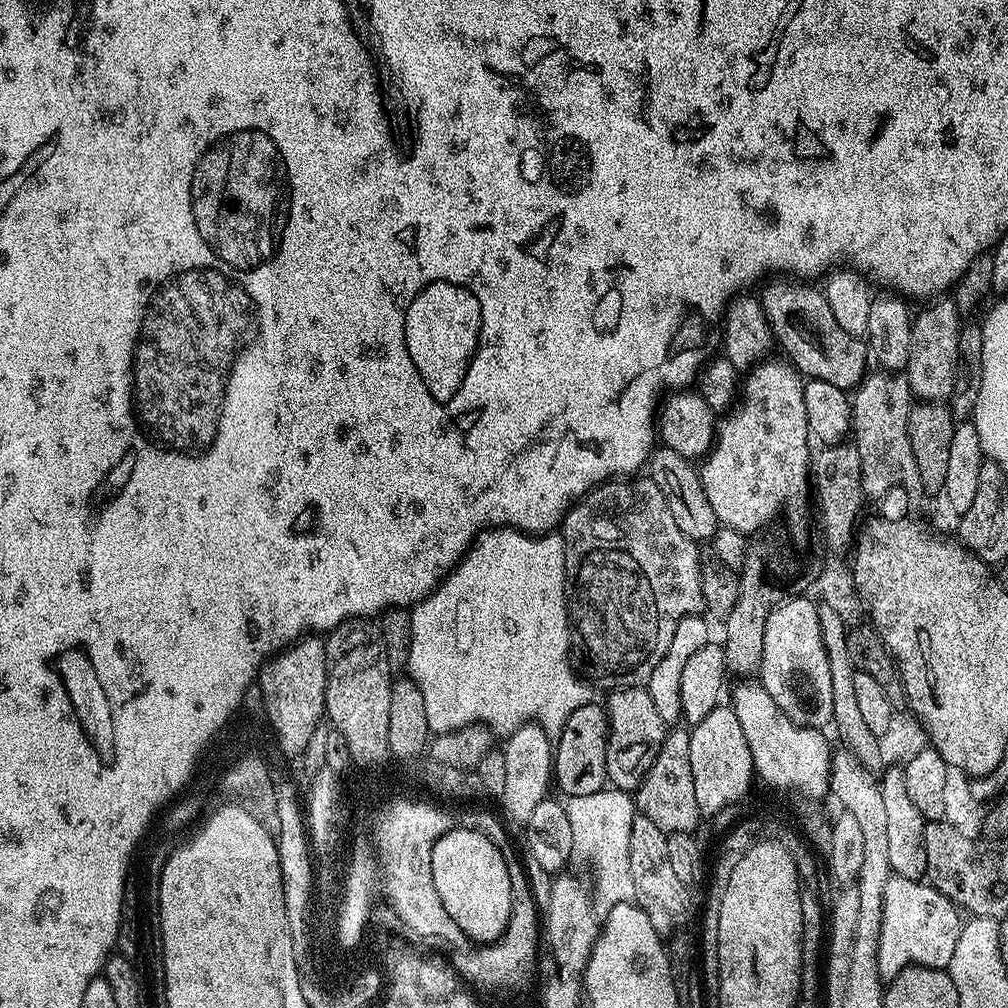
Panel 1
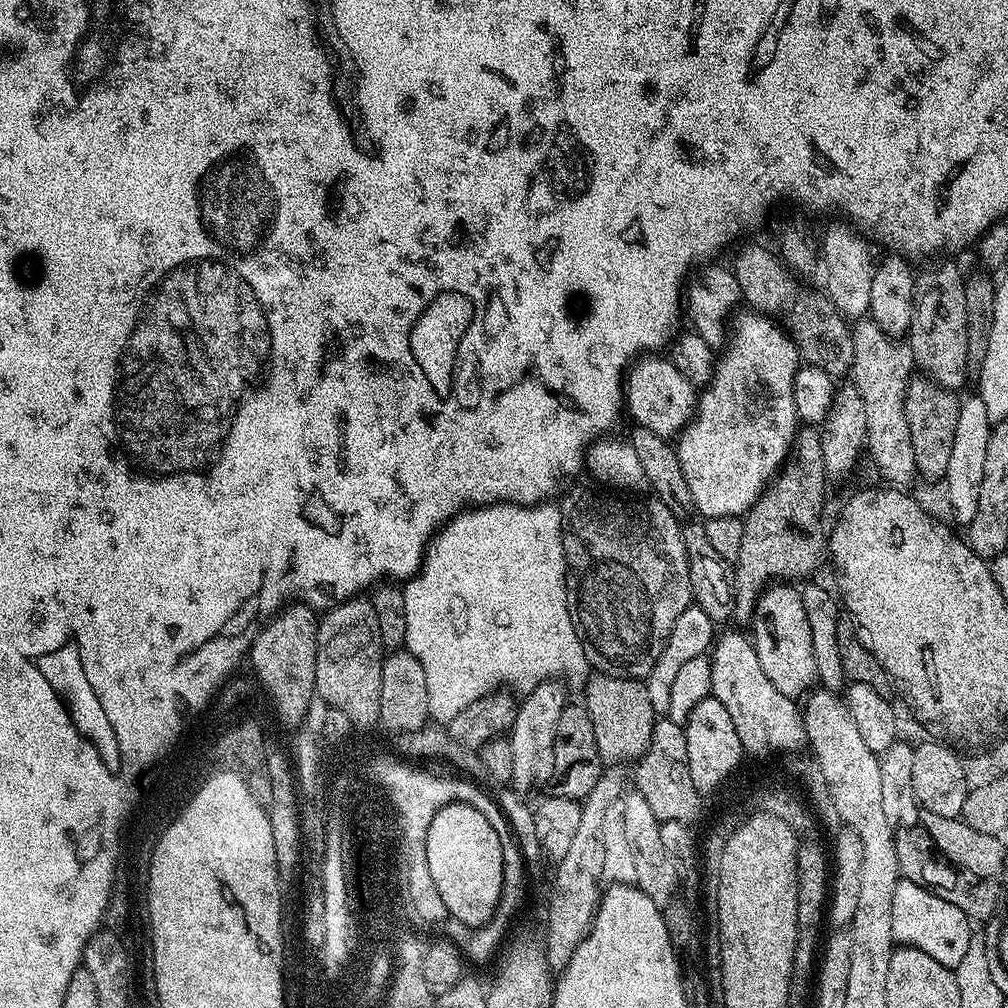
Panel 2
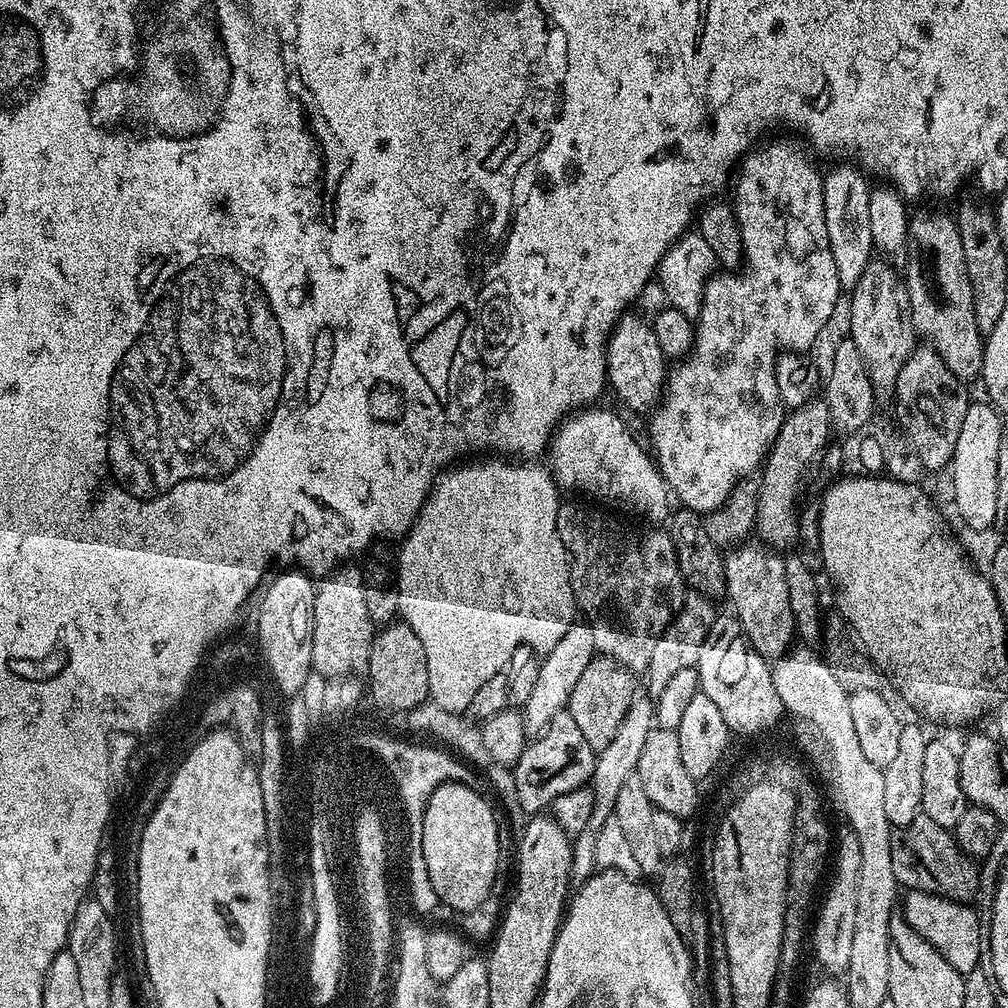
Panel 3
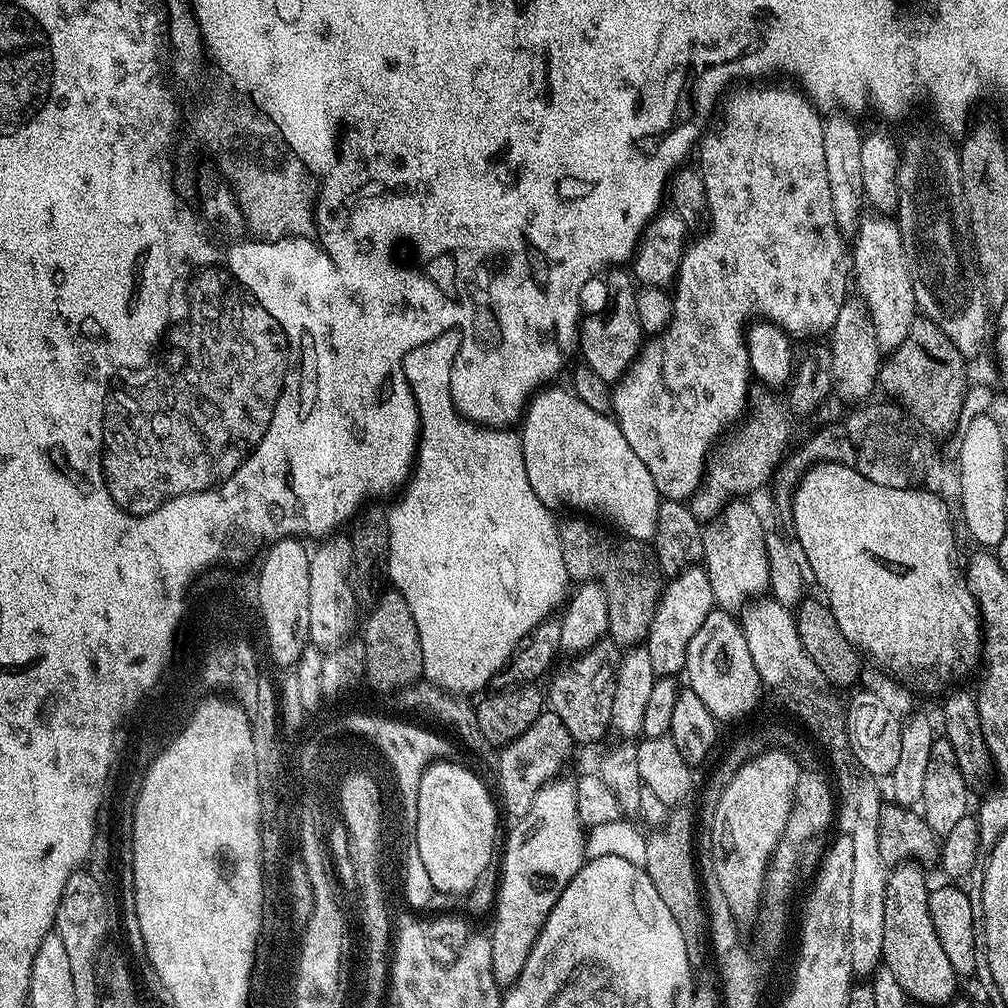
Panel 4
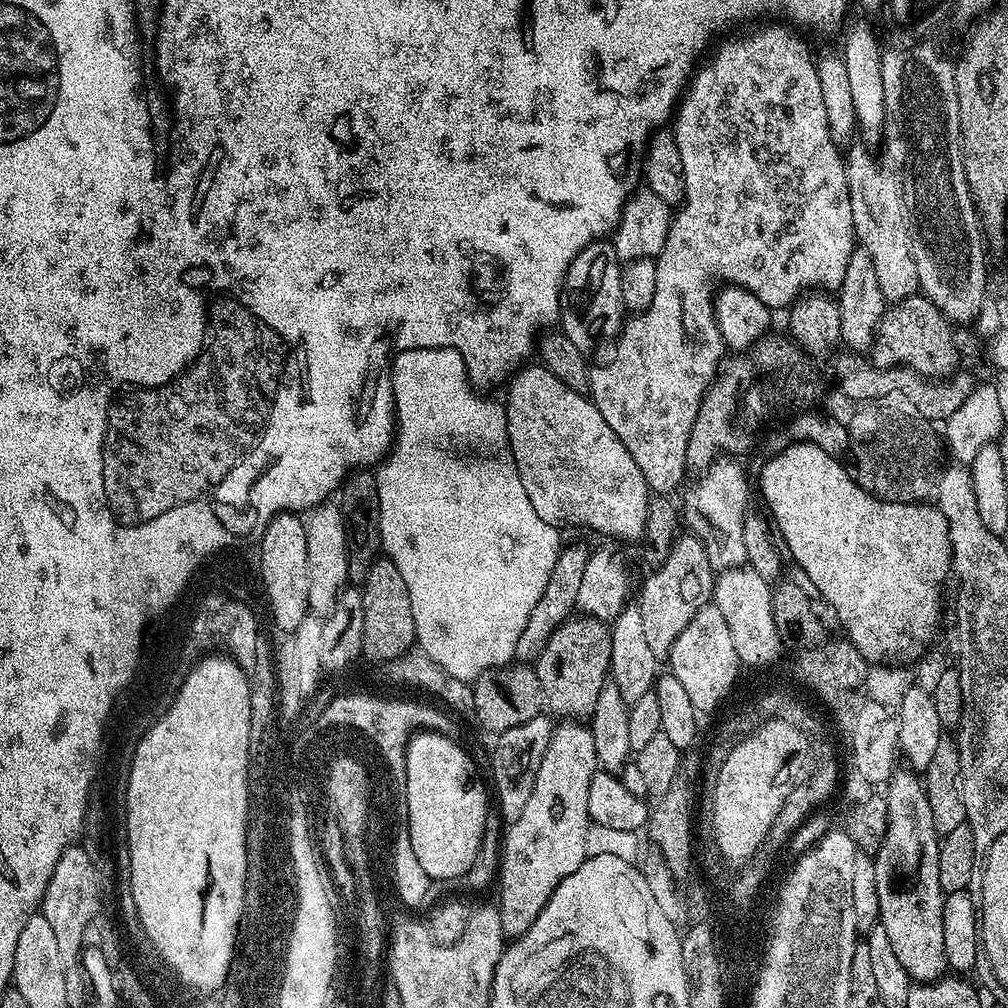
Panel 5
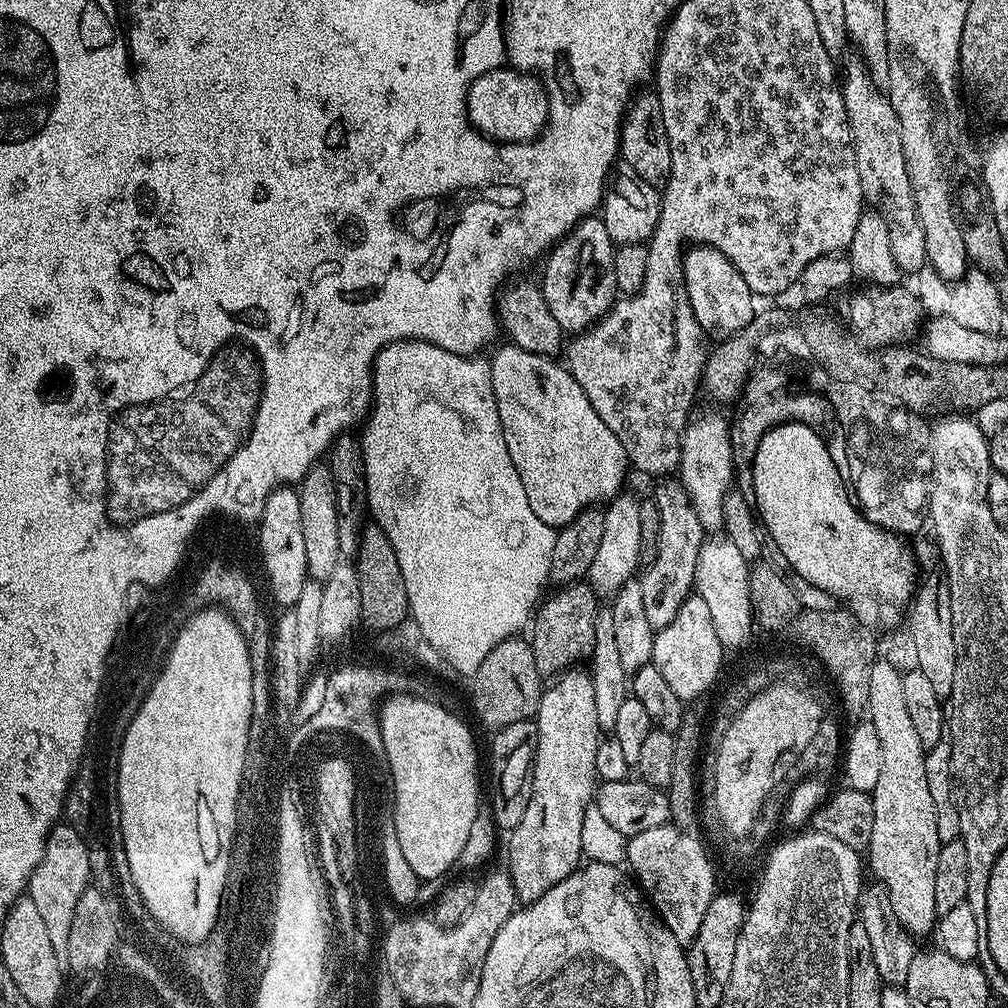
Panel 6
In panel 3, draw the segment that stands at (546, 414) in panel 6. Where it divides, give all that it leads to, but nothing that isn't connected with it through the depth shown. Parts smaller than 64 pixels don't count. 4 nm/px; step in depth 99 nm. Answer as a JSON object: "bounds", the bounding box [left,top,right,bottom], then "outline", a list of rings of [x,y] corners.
{"bounds":[546,406,670,521],"outline":[[[592,406],[569,415],[557,427],[546,449],[546,464],[552,480],[561,489],[577,488],[600,500],[621,504],[622,507],[645,516],[648,519],[645,521],[667,521],[670,516],[670,493],[668,483],[656,467],[655,459],[649,455],[643,443],[640,445],[636,441],[639,439],[623,424],[615,411],[603,412],[596,407],[600,406]]]}

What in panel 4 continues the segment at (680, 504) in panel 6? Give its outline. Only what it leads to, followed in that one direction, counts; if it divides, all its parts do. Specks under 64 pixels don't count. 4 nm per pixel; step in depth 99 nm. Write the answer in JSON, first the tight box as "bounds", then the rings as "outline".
{"bounds":[646,567,715,677],"outline":[[[703,567],[686,568],[665,583],[646,641],[650,663],[653,664],[657,677],[679,677],[683,673],[690,638],[698,634],[702,622],[706,622],[706,618],[714,611],[715,602],[714,590],[710,590],[710,578]]]}

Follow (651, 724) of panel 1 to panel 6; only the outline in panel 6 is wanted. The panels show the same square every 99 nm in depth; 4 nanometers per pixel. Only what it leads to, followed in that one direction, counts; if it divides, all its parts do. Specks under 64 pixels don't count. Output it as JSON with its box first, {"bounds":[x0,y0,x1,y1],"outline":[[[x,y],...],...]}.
{"bounds":[530,582,598,674],"outline":[[[577,582],[563,585],[548,601],[546,600],[535,609],[534,619],[530,624],[530,643],[534,650],[534,662],[538,662],[540,673],[559,674],[591,657],[594,650],[594,622],[598,597],[591,584]]]}

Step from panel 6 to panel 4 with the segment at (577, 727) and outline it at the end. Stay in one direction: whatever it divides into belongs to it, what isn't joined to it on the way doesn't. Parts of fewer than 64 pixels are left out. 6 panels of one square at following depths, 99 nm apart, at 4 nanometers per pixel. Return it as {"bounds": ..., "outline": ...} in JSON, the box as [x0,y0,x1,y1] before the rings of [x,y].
{"bounds":[492,778,586,986],"outline":[[[557,778],[550,783],[542,785],[534,794],[534,802],[530,802],[530,810],[515,821],[512,833],[505,842],[504,860],[500,871],[499,888],[496,891],[494,915],[492,920],[492,961],[494,962],[494,978],[501,986],[507,986],[522,974],[522,966],[526,966],[526,958],[530,958],[530,950],[544,928],[550,910],[562,898],[562,890],[570,886],[574,874],[584,864],[586,853],[586,828],[578,818],[578,798],[576,797],[575,779]]]}

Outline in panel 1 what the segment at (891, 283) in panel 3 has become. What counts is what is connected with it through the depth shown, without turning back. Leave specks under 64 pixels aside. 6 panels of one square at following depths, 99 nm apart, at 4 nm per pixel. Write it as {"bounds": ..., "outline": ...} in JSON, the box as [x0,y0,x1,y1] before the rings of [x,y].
{"bounds":[850,370,919,497],"outline":[[[883,370],[869,371],[856,385],[850,399],[852,432],[860,459],[865,497],[884,496],[895,488],[919,493],[918,466],[914,462],[914,450],[910,450],[908,433],[908,410],[914,403],[914,397],[908,388],[907,375]]]}

